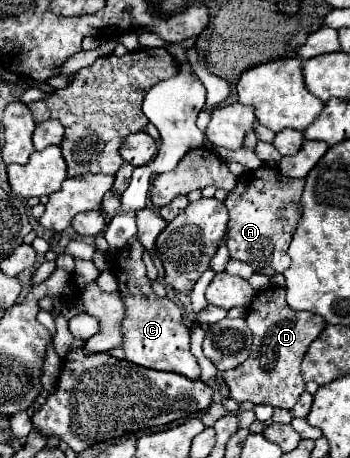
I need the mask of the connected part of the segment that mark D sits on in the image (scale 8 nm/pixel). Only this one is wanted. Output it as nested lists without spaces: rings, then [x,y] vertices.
[[[269,287],[253,297],[245,321],[253,333],[253,345],[251,355],[243,365],[223,373],[223,379],[231,389],[231,397],[237,403],[251,401],[281,409],[293,409],[299,395],[305,391],[305,381],[301,379],[299,365],[305,357],[307,347],[323,331],[325,319],[309,311],[293,311],[285,301],[285,289]]]

